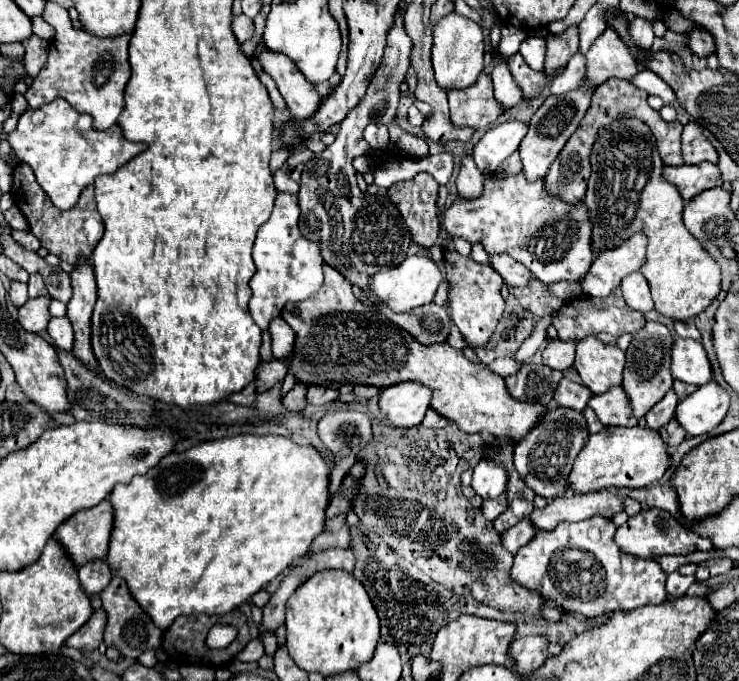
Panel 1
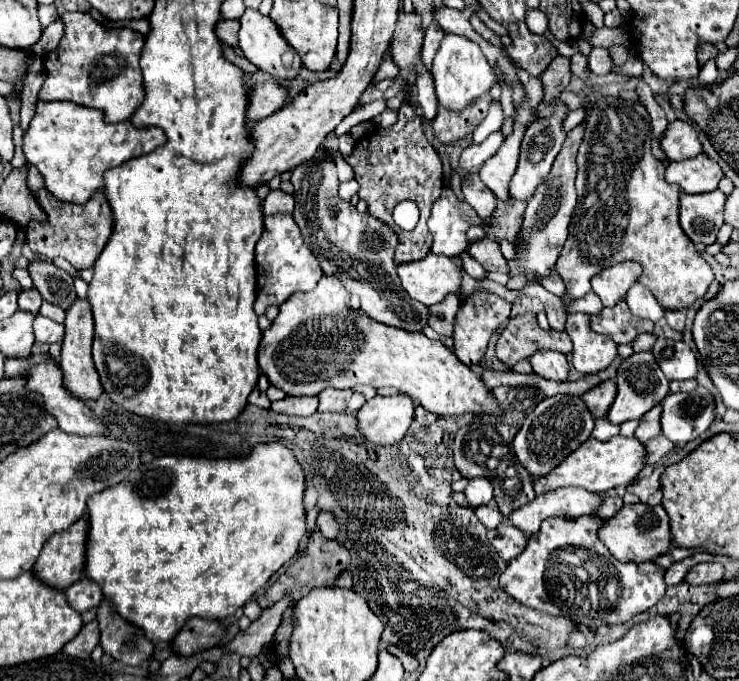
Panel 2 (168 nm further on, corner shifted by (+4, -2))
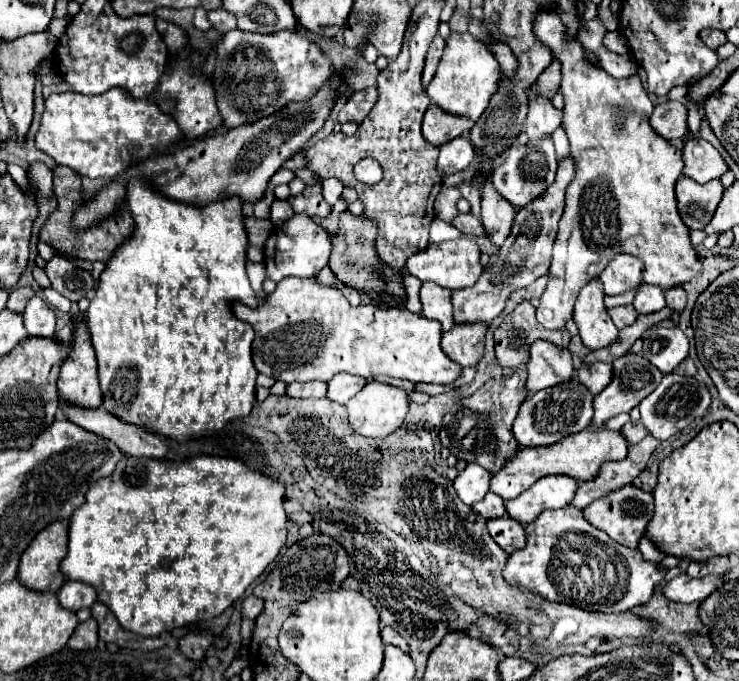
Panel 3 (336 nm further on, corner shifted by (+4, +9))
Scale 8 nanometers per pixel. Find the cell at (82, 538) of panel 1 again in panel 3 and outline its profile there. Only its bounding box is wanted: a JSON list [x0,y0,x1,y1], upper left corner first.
[16,522,68,592]

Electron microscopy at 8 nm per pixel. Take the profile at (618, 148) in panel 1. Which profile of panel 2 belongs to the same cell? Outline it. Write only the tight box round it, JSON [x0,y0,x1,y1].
[556,97,714,311]

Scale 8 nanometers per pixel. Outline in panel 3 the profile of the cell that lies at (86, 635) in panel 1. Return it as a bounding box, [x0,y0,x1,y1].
[68,618,98,650]

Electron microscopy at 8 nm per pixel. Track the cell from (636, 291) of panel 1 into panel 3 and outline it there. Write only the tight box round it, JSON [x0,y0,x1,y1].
[634,284,666,314]

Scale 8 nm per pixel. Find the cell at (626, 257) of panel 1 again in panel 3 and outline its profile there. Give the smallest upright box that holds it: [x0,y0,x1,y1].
[600,254,644,296]

